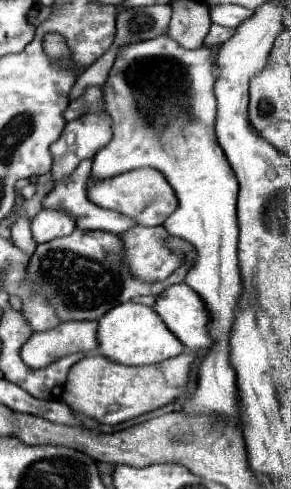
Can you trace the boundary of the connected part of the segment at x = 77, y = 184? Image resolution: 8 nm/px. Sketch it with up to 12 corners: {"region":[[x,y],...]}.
{"region":[[92,161],[54,187],[44,207],[64,207],[80,229],[122,235],[136,221],[88,201]]}

